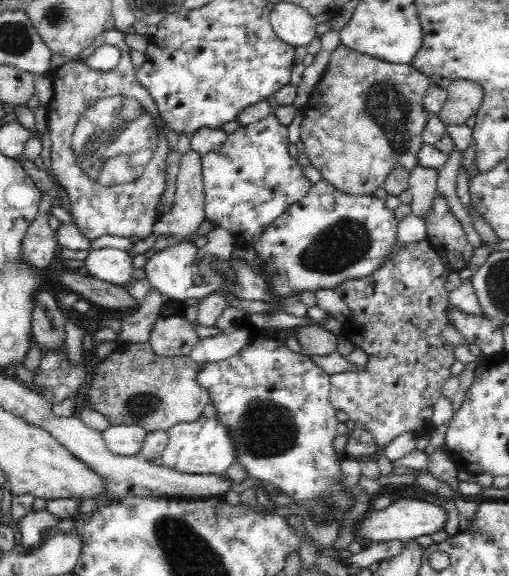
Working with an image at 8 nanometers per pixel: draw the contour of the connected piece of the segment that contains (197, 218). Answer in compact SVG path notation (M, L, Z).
M191 150L190 152L181 156L179 161L180 170L177 176L175 192L175 202L171 209L163 214L159 214L153 225L153 234L156 236L166 234L168 236L174 236L179 241L192 242L196 241L193 239L193 235L199 228L199 225L207 219L205 214L205 193L203 190L202 183L202 168L200 165L201 157Z

